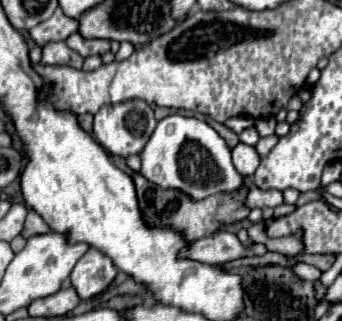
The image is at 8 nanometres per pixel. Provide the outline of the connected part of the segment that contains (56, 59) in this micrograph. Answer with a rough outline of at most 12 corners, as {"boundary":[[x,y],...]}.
{"boundary":[[50,42],[42,48],[42,64],[82,68],[84,58],[66,46]]}

